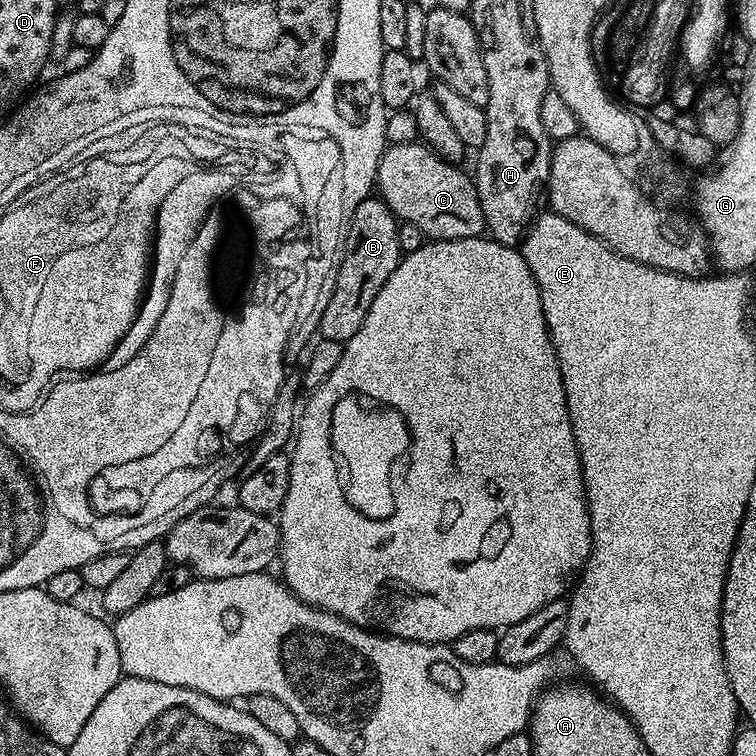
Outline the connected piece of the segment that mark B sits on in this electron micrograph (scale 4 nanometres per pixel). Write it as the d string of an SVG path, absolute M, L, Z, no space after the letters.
M369 198L358 202L344 242L344 250L335 269L336 282L331 285L333 294L326 310L319 316L319 335L326 340L346 342L358 334L366 314L370 310L370 302L382 290L386 278L394 274L400 265L402 253L398 246L398 221L392 211L379 198Z

